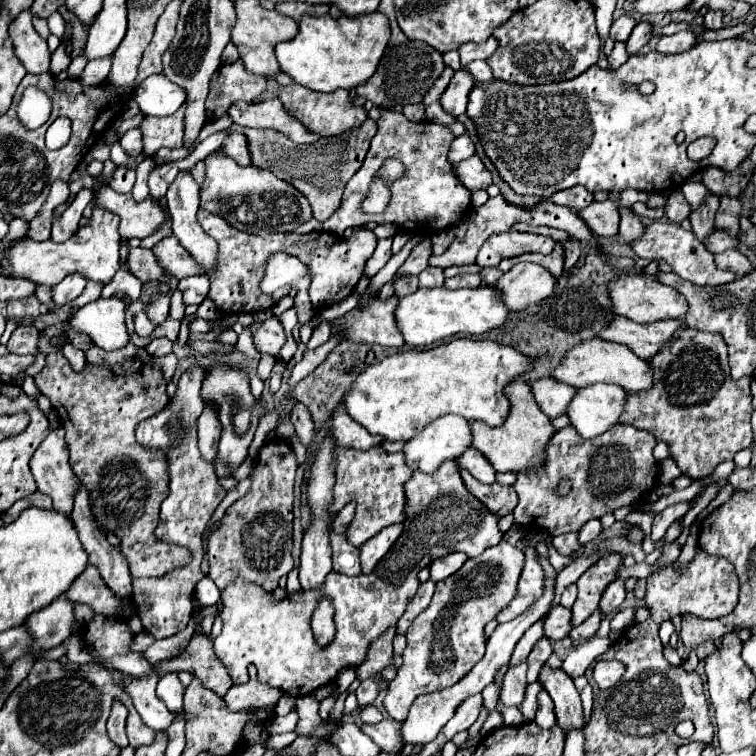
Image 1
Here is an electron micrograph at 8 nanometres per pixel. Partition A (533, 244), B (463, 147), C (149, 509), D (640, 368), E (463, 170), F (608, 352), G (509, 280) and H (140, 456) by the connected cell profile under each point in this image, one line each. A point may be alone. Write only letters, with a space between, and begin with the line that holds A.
A
B
C H
D F
E
G

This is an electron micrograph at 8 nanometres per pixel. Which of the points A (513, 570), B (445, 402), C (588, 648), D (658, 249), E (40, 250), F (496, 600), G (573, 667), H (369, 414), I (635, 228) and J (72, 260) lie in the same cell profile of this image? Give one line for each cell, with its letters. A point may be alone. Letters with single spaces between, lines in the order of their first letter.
A F
B H
C G
D
E J
I

